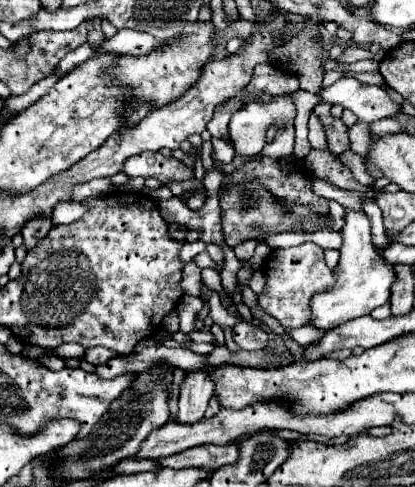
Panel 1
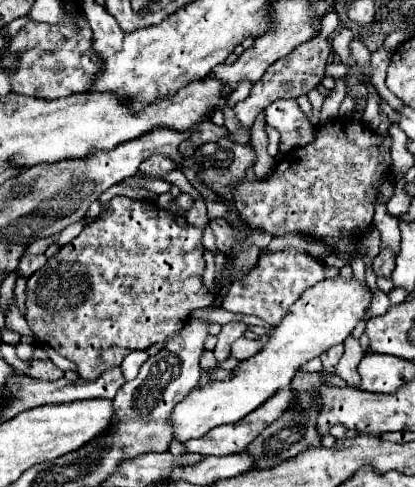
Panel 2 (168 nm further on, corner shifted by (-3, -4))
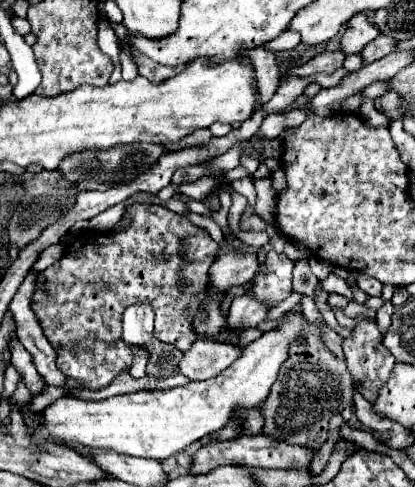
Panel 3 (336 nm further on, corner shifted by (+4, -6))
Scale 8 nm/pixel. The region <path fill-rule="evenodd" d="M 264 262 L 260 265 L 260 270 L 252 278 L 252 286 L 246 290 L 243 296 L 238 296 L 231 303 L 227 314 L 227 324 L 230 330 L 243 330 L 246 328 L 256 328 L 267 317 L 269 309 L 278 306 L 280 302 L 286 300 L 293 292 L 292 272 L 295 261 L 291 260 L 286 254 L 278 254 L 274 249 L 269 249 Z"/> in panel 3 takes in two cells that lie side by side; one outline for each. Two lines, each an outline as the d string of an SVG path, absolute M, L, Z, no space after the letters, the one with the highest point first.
M269 249L260 270L252 278L252 286L246 290L243 297L253 298L261 305L274 307L286 300L293 292L292 272L295 261L286 254L278 254Z
M238 296L231 303L227 314L227 324L230 330L243 330L246 328L256 328L267 317L270 307L261 305L253 298Z

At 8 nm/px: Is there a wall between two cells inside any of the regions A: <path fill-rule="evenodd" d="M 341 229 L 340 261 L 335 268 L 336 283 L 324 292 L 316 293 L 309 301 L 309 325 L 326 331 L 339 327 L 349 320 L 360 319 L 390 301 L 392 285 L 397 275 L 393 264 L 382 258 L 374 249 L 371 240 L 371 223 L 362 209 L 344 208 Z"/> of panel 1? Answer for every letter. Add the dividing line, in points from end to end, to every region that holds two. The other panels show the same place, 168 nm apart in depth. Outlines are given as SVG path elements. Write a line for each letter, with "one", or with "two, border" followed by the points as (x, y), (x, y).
A: one

